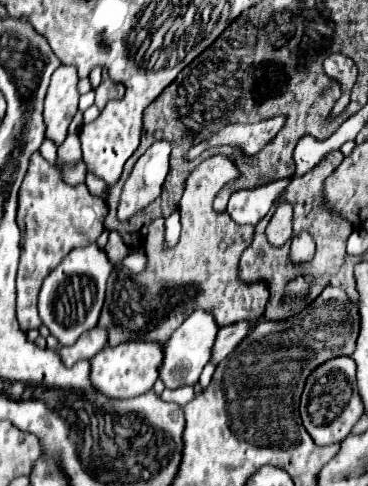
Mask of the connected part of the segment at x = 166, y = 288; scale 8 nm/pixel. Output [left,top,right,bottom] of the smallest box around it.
[98,155,270,345]

